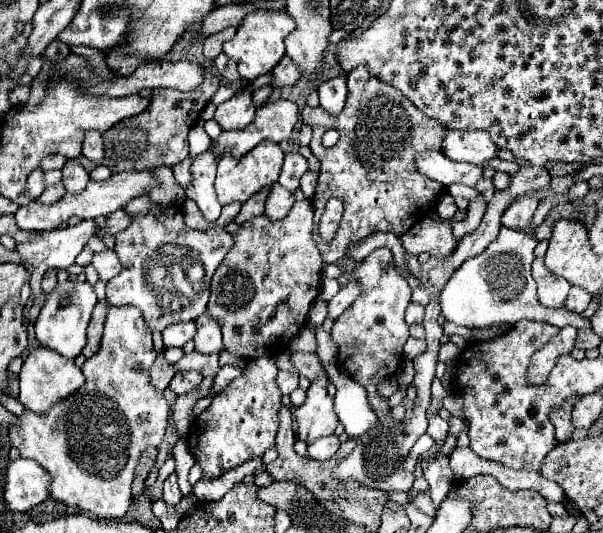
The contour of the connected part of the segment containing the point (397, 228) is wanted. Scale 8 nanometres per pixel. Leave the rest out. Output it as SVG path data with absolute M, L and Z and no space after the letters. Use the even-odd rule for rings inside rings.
M359 65L349 73L349 95L345 109L339 115L329 115L321 107L305 107L301 117L313 127L309 147L321 163L317 189L311 199L315 209L315 225L319 225L327 199L337 197L345 205L333 241L325 243L317 239L317 247L325 263L337 263L345 257L351 243L357 243L371 233L391 231L401 235L433 211L431 203L441 189L445 191L445 187L421 175L415 159L423 151L441 151L441 141L447 127L425 117L407 97L401 95L399 89L373 77L365 65ZM365 83L369 83L369 93L365 91ZM327 129L337 129L341 135L333 147L323 147L321 143Z

